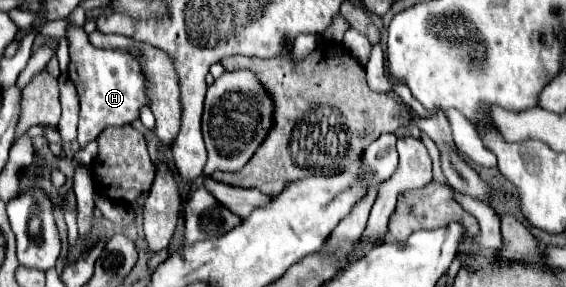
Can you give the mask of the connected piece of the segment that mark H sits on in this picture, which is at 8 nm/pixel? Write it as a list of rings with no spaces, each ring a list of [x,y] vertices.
[[[74,23],[66,29],[66,41],[70,51],[68,75],[80,95],[78,145],[84,149],[90,141],[96,141],[106,127],[130,125],[140,117],[140,109],[150,103],[148,83],[136,53],[124,49],[96,49],[90,45],[86,31]]]

